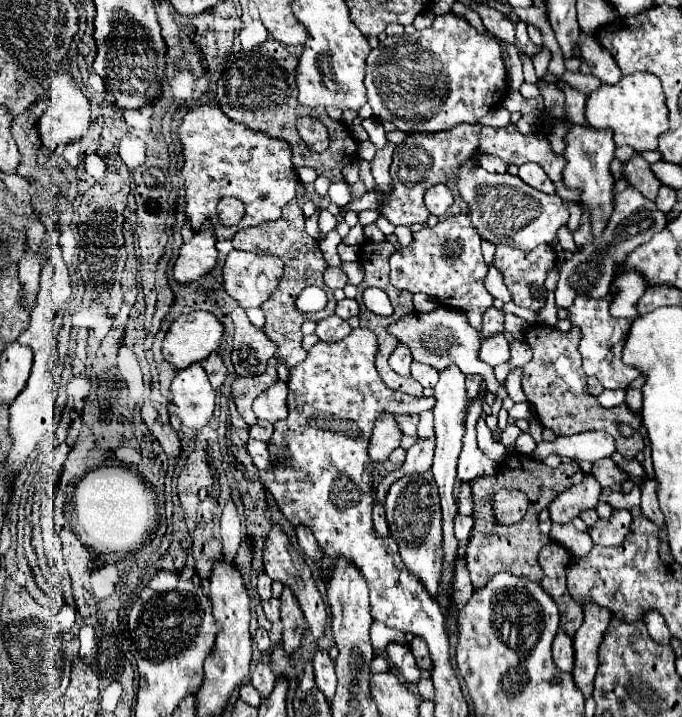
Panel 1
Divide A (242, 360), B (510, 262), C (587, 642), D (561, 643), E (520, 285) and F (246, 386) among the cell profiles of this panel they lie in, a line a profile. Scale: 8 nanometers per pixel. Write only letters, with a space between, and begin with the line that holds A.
A
B E
C
D
F

